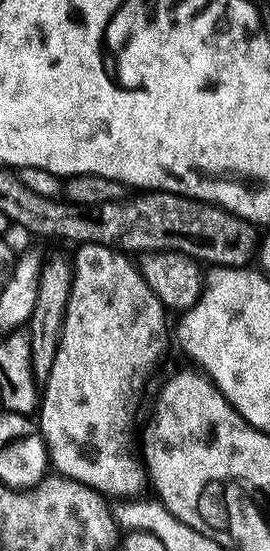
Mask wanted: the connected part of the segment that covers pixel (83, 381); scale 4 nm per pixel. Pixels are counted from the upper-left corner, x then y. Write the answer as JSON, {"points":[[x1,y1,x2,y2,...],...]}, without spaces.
{"points":[[81,245,75,251,76,258,73,256,70,261,72,290,64,311,64,325,60,328,58,351,38,401,38,428,44,436,51,468,59,476,89,485,108,499,136,499,143,494,140,492,144,483,146,487,146,465,141,458,139,461,131,457,132,416,140,405,148,376,168,349,170,325,168,329,164,322,164,304,123,252,114,251,108,245]]}

